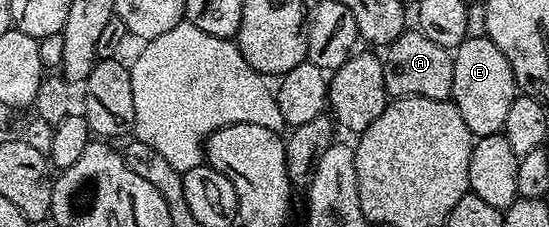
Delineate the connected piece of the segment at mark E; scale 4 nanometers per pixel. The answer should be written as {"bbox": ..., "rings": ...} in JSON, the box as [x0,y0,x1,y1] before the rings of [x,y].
{"bbox":[450,36,520,139],"rings":[[[468,36],[456,47],[453,56],[450,98],[464,124],[468,124],[475,139],[501,134],[504,120],[508,120],[508,112],[512,109],[512,100],[520,93],[508,56],[504,56],[504,52],[500,52],[500,48],[485,36]]]}

